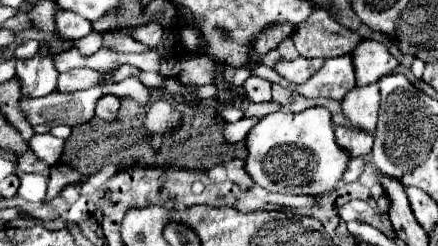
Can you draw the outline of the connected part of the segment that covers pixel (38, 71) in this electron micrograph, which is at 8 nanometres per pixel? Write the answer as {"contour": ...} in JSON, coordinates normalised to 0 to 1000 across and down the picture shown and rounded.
{"contour":[[[82,211],[68,236],[37,244],[37,317],[46,333],[50,382],[64,398],[91,398],[128,366],[132,285],[114,228]]]}

